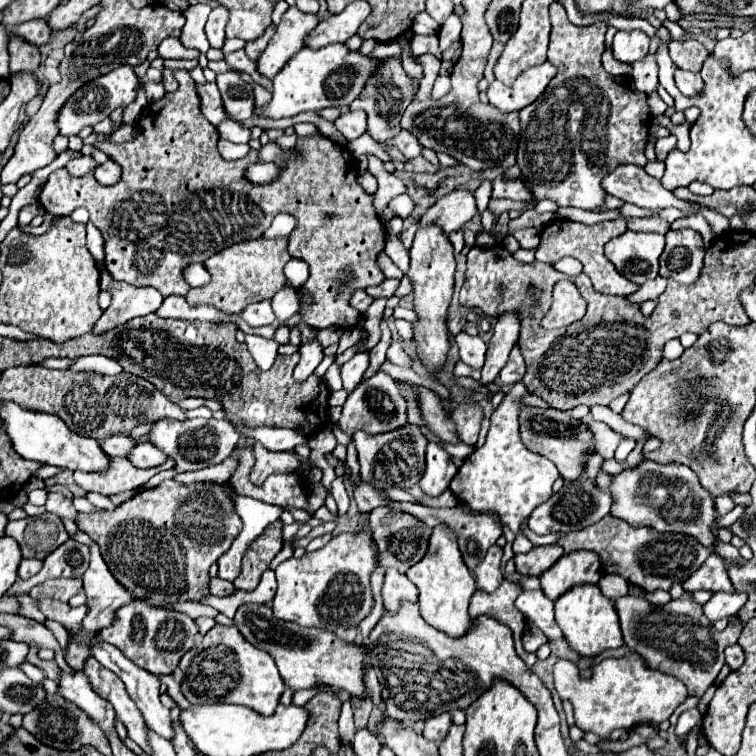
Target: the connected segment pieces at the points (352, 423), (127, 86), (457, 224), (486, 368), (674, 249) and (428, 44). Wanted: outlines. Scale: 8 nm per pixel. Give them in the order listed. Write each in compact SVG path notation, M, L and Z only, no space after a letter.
M379 371L377 375L373 375L369 381L357 385L355 391L351 391L349 399L343 405L343 417L339 421L341 431L345 433L355 433L357 429L365 431L365 433L387 433L387 431L395 431L407 425L407 413L405 413L405 399L401 397L395 381Z
M121 65L115 71L83 85L61 109L61 119L59 119L59 129L61 135L77 135L83 127L87 125L95 125L99 121L103 121L105 117L109 117L109 113L117 107L127 107L137 95L137 75L133 71L131 65Z
M455 189L427 209L427 213L421 217L421 227L439 225L441 231L449 235L451 231L461 229L475 213L477 207L473 193L465 189Z
M503 313L493 327L493 337L487 349L487 359L481 369L481 379L479 379L481 385L489 385L497 379L499 371L507 363L509 351L517 343L517 337L519 337L517 313Z
M693 229L669 231L665 235L665 251L661 255L659 275L667 279L675 279L677 283L693 283L697 281L703 267L703 239Z
M415 35L413 37L413 43L411 43L411 49L413 49L413 55L419 57L419 55L425 55L425 53L431 53L435 55L439 61L441 61L441 49L437 47L437 39L435 37L423 37L423 35Z

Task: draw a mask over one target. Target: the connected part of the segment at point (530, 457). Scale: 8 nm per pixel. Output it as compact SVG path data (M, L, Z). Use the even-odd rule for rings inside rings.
M517 383L491 415L491 427L485 445L475 449L451 481L451 493L471 511L495 511L513 533L521 533L521 523L535 507L551 497L551 487L559 477L557 467L537 453L529 453L521 445L517 413L523 407L519 399L527 395L525 385Z

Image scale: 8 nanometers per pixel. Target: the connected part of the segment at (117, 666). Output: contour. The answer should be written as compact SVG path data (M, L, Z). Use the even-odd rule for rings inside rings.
M93 645L93 657L95 657L103 667L107 667L109 671L113 671L113 673L125 683L127 693L129 693L129 697L137 703L139 711L143 713L147 727L149 727L153 733L157 733L159 737L163 737L163 739L167 739L167 741L173 741L175 729L173 729L173 721L171 721L169 709L165 709L165 707L161 705L161 701L159 701L159 685L161 685L159 679L153 677L151 673L145 673L145 669L133 665L133 661L129 661L129 659L127 659L117 647L113 647L113 645Z

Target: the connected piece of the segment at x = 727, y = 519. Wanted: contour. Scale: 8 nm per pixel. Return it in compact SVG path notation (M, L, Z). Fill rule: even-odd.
M735 505L735 509L733 511L729 511L725 517L717 517L717 521L715 521L715 529L723 529L723 527L729 527L735 519L739 519L741 517L741 511L745 511L745 507L741 507L741 505Z

